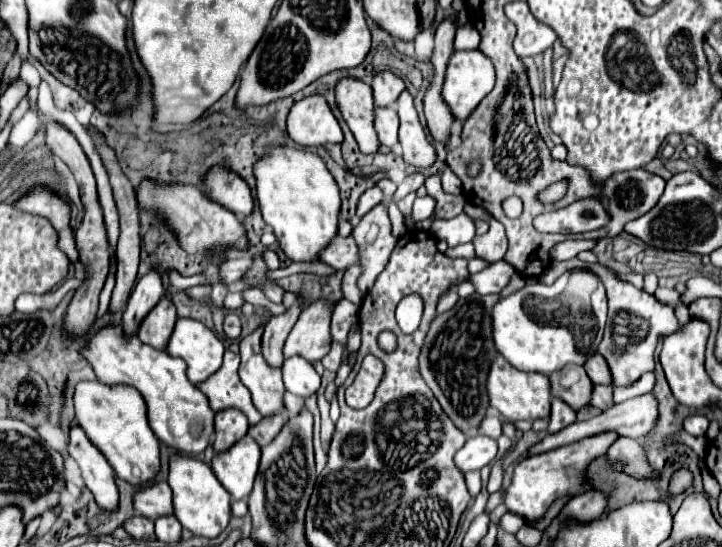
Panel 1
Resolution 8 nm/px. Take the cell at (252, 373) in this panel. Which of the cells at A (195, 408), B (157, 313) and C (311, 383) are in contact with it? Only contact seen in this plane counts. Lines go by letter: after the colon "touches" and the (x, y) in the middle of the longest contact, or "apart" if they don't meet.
A: apart
B: apart
C: touches (282, 380)

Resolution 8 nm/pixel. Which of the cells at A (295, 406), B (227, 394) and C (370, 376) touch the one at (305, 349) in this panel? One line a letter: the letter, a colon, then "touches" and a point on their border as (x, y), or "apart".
A: apart
B: apart
C: apart

